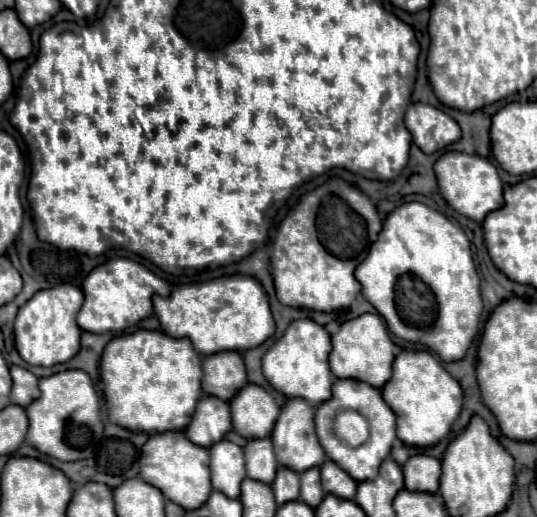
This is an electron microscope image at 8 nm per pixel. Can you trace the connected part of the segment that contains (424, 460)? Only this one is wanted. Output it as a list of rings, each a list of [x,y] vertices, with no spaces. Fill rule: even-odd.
[[[416,454],[408,458],[402,470],[404,470],[404,486],[408,490],[426,490],[430,494],[438,492],[440,460],[428,454]]]

